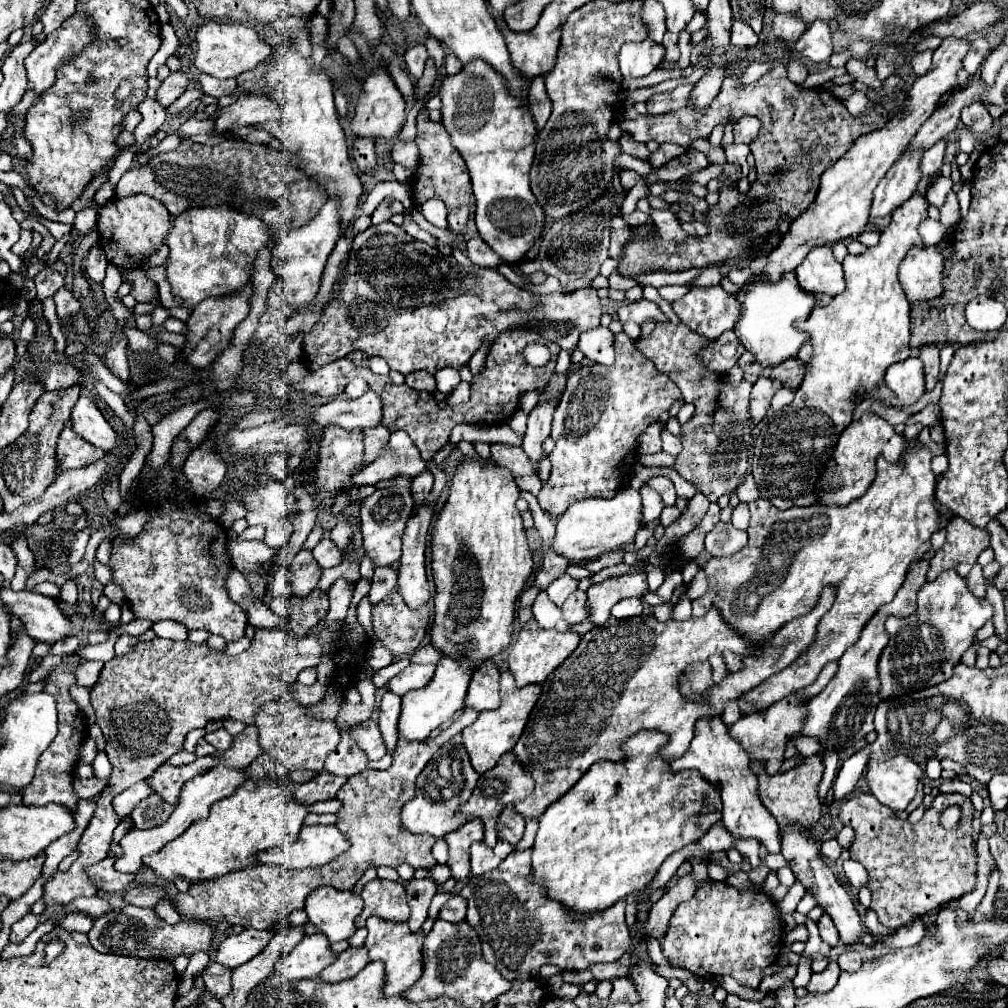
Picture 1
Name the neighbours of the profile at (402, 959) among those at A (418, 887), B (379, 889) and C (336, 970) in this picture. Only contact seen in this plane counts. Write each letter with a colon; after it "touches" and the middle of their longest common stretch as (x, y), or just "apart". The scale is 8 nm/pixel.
A: touches (411, 929)
B: touches (384, 919)
C: touches (367, 953)

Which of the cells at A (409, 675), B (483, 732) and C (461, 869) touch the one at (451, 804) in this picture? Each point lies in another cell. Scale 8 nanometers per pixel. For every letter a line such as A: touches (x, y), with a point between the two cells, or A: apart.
A: apart
B: touches (470, 760)
C: touches (456, 828)

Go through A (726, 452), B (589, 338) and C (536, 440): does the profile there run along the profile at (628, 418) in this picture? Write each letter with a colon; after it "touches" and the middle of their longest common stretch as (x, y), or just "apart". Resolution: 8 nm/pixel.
A: touches (658, 368)
B: touches (614, 355)
C: touches (552, 418)

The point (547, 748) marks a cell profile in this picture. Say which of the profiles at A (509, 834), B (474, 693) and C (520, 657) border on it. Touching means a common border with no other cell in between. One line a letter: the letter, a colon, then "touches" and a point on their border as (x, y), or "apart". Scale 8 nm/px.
A: touches (518, 812)
B: apart
C: touches (563, 661)

